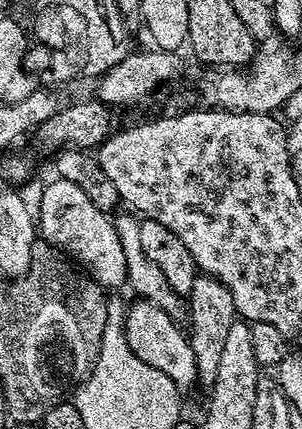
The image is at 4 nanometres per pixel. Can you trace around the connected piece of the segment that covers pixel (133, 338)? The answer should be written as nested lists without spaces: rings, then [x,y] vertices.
[[[139,298],[133,301],[132,305],[127,305],[124,313],[124,337],[130,350],[134,350],[134,354],[138,354],[138,358],[146,362],[146,366],[162,370],[162,374],[173,380],[181,393],[188,394],[192,387],[197,387],[198,366],[194,362],[194,350],[190,346],[185,329],[183,332],[181,325],[172,320],[164,310],[154,306],[154,302]]]

